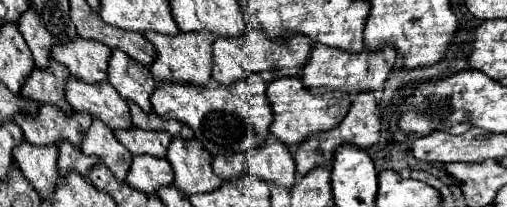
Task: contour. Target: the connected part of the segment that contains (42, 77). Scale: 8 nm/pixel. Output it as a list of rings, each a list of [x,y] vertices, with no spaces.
[[[49,59],[49,65],[45,69],[33,67],[33,73],[29,75],[29,79],[25,79],[25,85],[21,87],[21,95],[41,105],[53,103],[63,111],[71,111],[71,105],[65,99],[67,77],[69,69],[55,59]]]

